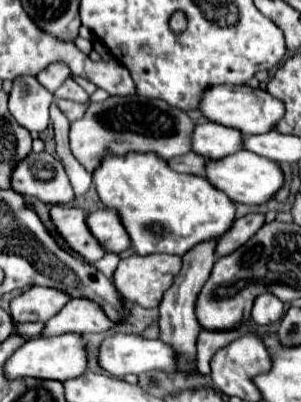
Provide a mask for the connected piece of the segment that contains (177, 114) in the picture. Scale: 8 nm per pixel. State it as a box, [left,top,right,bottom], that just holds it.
[71,96,195,172]

